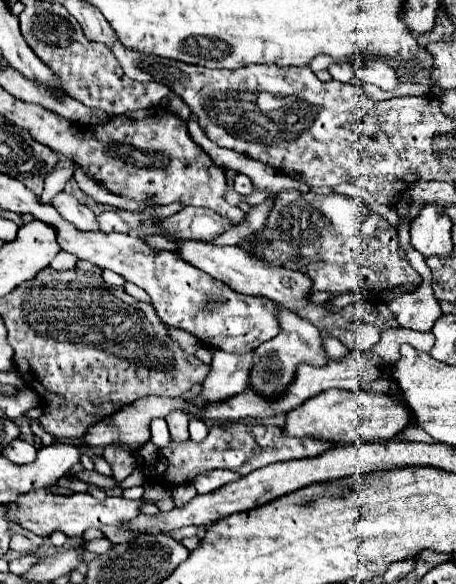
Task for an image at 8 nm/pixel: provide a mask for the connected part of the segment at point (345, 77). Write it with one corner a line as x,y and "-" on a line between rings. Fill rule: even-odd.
331,64
327,70
333,76
333,80
339,80
343,84
349,84
355,76
355,68
351,64

